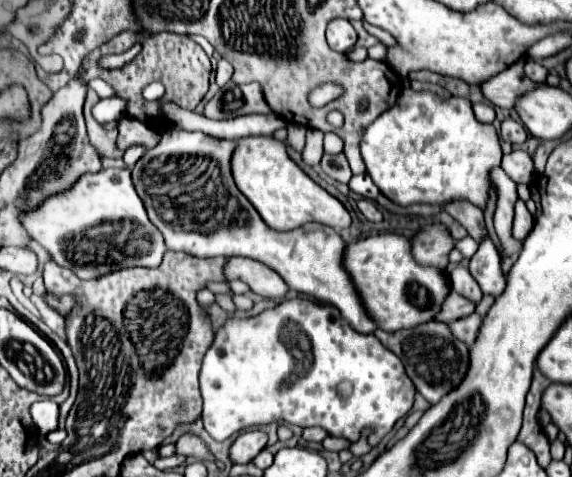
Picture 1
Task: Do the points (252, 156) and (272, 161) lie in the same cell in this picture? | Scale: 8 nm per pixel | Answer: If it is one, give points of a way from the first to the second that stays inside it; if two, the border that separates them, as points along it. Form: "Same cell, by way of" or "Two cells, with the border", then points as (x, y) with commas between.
Same cell, by way of (262, 163)

